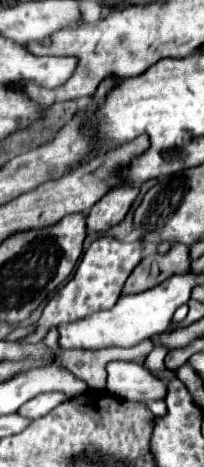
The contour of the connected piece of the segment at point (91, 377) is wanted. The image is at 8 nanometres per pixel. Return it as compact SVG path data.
M150 340L140 342L134 348L102 348L102 350L66 350L66 354L62 354L60 362L66 364L68 370L72 370L72 374L80 380L84 380L90 388L102 390L106 384L106 370L104 366L112 360L138 360L146 354L150 354L152 346Z

